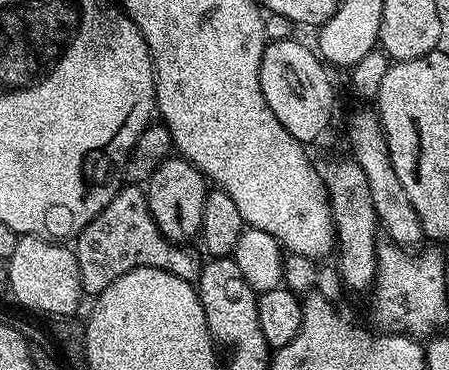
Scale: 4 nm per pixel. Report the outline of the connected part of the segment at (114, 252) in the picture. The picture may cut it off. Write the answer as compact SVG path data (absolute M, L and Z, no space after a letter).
M134 183L119 189L112 203L82 228L73 251L78 257L80 283L86 295L103 293L120 275L140 267L156 267L191 283L197 282L203 267L190 247L175 245L162 235L150 214L145 192Z

